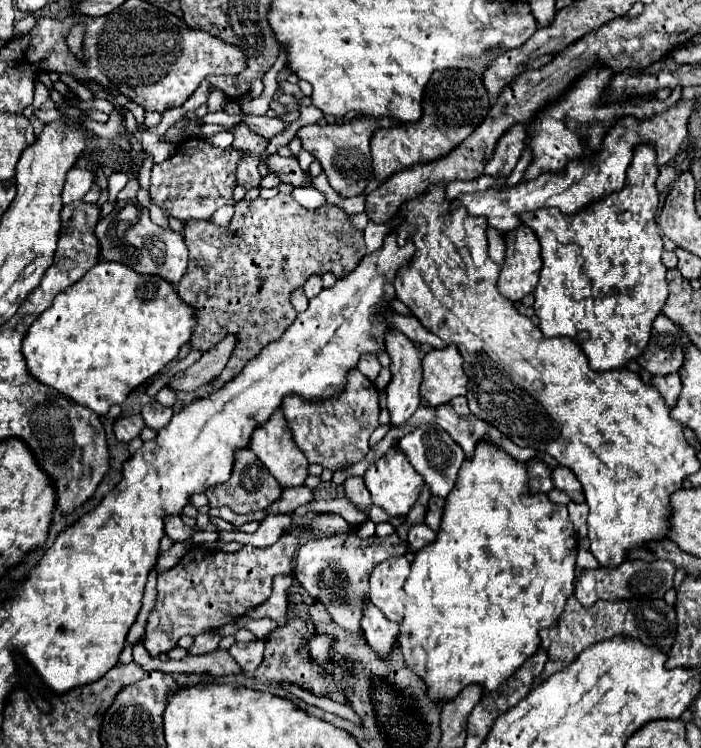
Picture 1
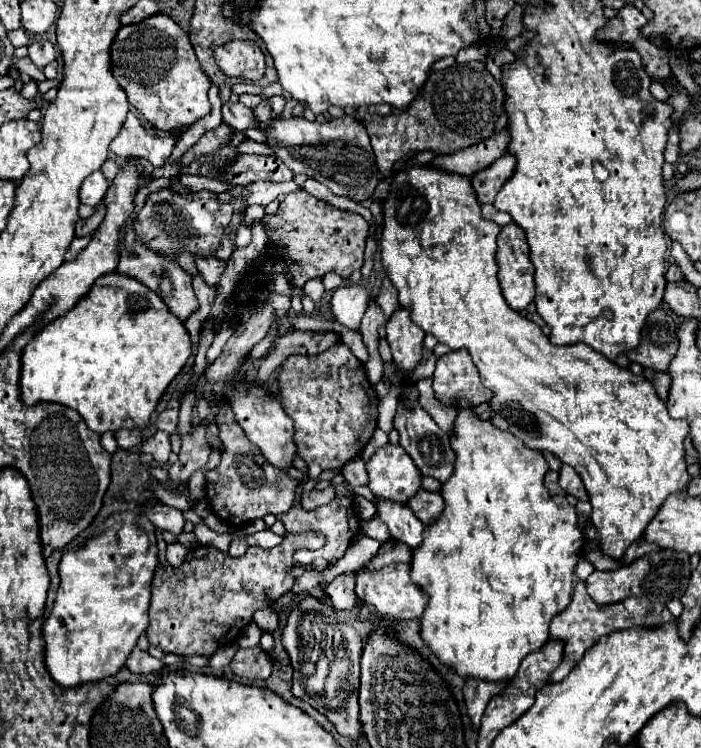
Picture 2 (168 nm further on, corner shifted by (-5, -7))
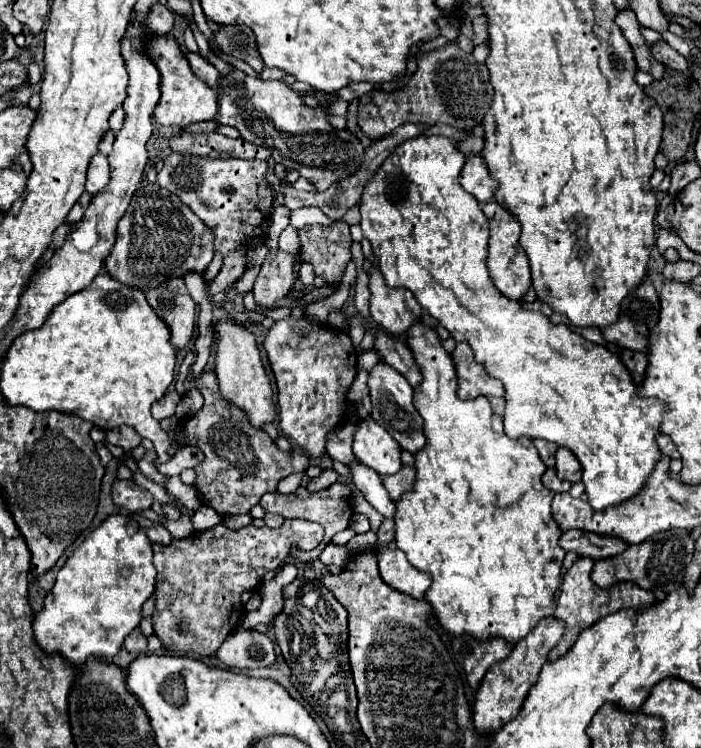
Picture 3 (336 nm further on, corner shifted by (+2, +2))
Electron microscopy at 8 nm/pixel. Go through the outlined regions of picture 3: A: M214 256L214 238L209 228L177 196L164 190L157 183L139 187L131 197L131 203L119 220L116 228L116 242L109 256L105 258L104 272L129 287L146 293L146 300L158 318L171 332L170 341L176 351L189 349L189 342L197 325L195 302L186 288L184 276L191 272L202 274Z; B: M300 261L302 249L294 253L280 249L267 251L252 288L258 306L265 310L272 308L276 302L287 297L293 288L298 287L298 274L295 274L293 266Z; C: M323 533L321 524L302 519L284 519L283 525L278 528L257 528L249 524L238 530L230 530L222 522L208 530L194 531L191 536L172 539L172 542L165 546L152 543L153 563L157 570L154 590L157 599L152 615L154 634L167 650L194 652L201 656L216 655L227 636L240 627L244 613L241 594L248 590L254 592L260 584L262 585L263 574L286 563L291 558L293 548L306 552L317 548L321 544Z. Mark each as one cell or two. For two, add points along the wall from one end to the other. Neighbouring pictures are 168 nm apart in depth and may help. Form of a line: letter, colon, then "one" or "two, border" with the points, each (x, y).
A: two, border (183, 279), (181, 277), (171, 277), (163, 284), (145, 292)
B: one
C: one

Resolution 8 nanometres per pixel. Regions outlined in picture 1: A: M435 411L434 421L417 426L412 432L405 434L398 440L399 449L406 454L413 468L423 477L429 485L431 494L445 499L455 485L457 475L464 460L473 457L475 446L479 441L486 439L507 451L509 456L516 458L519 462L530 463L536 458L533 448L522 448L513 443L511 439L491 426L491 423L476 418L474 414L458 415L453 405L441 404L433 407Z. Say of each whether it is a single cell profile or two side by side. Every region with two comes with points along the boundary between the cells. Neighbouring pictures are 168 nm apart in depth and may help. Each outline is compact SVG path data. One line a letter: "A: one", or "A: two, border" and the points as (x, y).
A: two, border (433, 422), (440, 425), (448, 433), (461, 448), (466, 458)

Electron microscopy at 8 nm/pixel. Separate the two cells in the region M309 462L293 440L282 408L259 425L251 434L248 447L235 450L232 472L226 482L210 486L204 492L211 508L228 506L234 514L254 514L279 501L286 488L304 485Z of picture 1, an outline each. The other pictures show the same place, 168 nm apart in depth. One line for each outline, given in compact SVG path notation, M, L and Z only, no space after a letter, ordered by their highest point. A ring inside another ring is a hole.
M282 408L271 414L271 417L259 425L251 434L248 447L257 455L259 461L266 466L272 477L276 478L284 489L304 485L309 475L309 462L293 440L292 432L285 419Z
M246 447L235 450L230 478L226 482L210 486L204 494L207 495L208 505L211 508L228 506L234 514L246 515L266 510L268 506L272 506L280 500L282 492L284 492L284 488L281 487L279 481L272 477L266 466L259 461L257 455L249 447Z

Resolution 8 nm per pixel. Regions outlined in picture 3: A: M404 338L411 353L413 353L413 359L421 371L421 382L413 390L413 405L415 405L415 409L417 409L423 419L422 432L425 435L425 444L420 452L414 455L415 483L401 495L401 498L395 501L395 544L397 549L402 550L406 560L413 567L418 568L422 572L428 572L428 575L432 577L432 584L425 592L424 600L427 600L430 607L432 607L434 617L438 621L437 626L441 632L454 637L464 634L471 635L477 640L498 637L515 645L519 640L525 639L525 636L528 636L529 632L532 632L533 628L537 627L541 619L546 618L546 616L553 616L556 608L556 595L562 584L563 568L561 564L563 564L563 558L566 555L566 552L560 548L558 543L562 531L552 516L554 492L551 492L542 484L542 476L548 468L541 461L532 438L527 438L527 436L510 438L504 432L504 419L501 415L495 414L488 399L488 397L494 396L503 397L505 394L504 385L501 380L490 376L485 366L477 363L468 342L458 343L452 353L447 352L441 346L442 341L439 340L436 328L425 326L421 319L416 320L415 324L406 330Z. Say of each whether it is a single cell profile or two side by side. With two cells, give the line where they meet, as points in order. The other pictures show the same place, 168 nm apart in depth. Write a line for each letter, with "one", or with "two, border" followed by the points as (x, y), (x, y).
A: two, border (451, 353), (457, 376), (457, 394), (462, 399), (472, 399), (481, 395), (487, 397)

